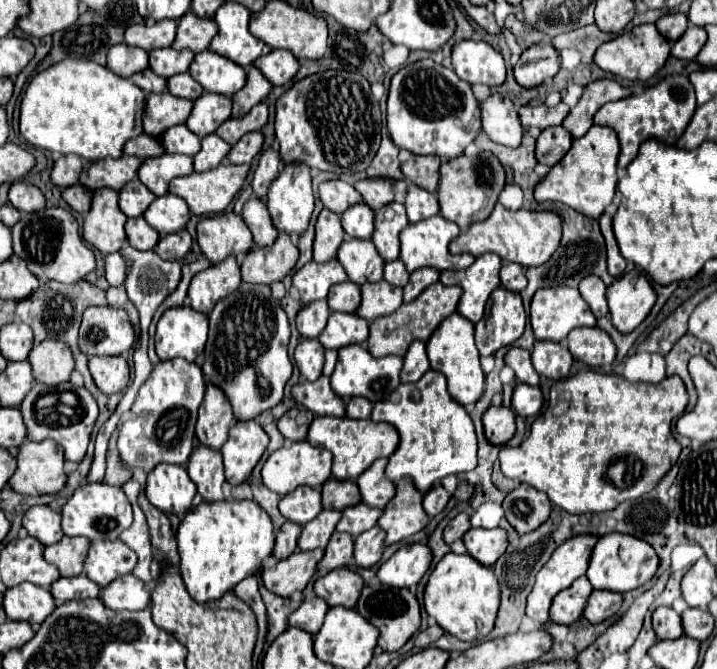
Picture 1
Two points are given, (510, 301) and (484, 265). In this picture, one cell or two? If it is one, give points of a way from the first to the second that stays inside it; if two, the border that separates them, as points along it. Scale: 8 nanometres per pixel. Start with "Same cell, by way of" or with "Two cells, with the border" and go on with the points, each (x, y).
Two cells, with the border (474, 323), (479, 322), (479, 320), (483, 318), (491, 294), (501, 285)

